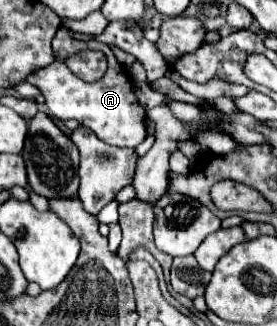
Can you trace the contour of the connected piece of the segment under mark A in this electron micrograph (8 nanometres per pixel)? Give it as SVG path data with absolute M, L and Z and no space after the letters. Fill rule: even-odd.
M59 27L57 35L55 35L55 47L53 49L55 49L55 55L61 59L61 65L41 67L41 69L33 71L31 75L27 75L27 79L25 79L27 83L35 85L41 91L49 111L55 117L59 117L61 121L77 119L81 125L95 131L95 135L99 135L99 139L105 141L107 145L137 147L139 143L143 143L147 137L147 133L145 133L145 109L137 103L137 99L131 91L131 81L129 81L123 65L115 59L111 47L101 43L101 41L73 39L67 27ZM81 49L99 49L105 53L109 67L107 67L107 73L103 79L99 79L95 83L85 83L67 69L65 59L71 53L77 53Z

